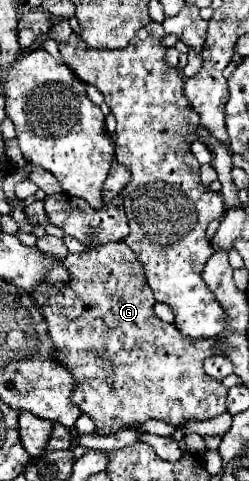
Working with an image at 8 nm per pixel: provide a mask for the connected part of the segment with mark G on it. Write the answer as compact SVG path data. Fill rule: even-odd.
M122 241L118 243L104 243L104 245L98 245L94 247L92 251L88 253L70 253L64 261L62 261L68 271L72 273L72 281L66 285L66 287L52 287L52 285L42 285L38 287L32 297L36 299L42 315L46 317L48 321L48 331L50 331L50 339L52 343L56 345L56 353L58 353L58 361L64 363L68 369L72 369L72 375L78 379L78 385L76 385L76 391L72 393L72 401L80 405L80 411L86 413L88 417L94 419L96 427L100 429L100 433L104 435L110 435L110 433L116 433L120 431L124 425L130 425L130 423L144 423L148 419L160 419L160 421L166 421L170 425L182 425L184 421L190 421L190 419L212 419L212 417L218 417L226 411L226 387L208 377L204 373L204 359L206 357L212 357L216 355L214 353L214 345L220 341L220 339L188 339L184 337L174 325L164 325L164 321L160 321L154 311L152 311L152 289L148 287L146 279L144 279L144 271L140 271L140 263L138 259L132 255L130 247L124 245Z

